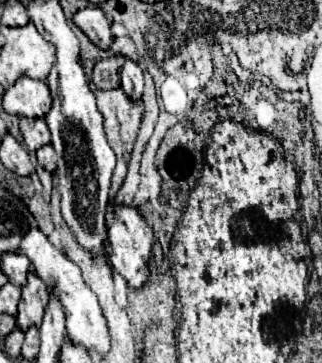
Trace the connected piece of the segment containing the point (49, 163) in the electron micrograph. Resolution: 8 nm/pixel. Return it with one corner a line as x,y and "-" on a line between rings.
50,144
38,148
36,154
38,154
38,162
44,166
44,170
48,170
48,172
56,170
56,152
54,152
54,148

